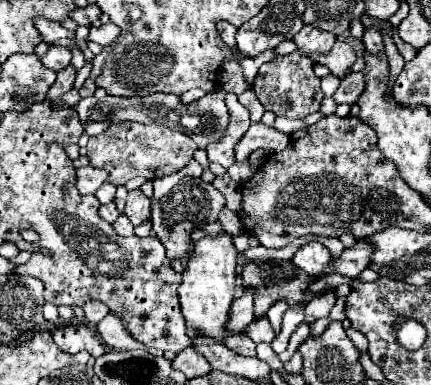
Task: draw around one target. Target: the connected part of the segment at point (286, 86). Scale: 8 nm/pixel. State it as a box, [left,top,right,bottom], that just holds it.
[252,50,324,118]

